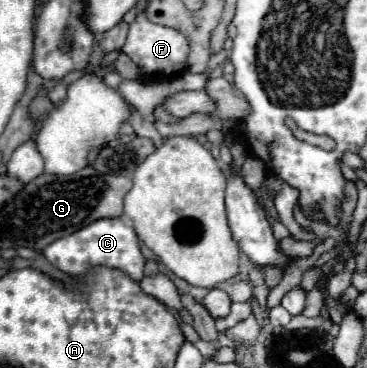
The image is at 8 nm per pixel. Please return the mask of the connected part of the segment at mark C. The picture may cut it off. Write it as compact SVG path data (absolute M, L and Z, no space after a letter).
M98 219L68 237L56 239L42 253L56 269L60 269L68 275L74 275L74 277L88 273L88 269L96 267L96 265L120 269L126 275L130 275L134 281L140 281L144 277L146 259L140 251L136 231L132 227L128 227L122 219Z

